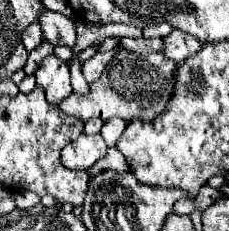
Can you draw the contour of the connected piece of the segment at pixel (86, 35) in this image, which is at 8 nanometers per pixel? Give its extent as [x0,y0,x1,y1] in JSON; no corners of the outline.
[73,21,143,57]

